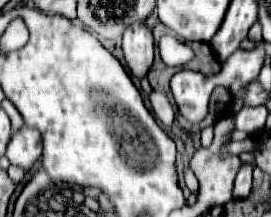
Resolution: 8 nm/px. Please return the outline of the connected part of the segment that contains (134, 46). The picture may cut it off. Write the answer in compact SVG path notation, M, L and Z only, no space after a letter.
M147 22L127 26L123 34L123 54L137 78L143 78L153 64L153 32Z

